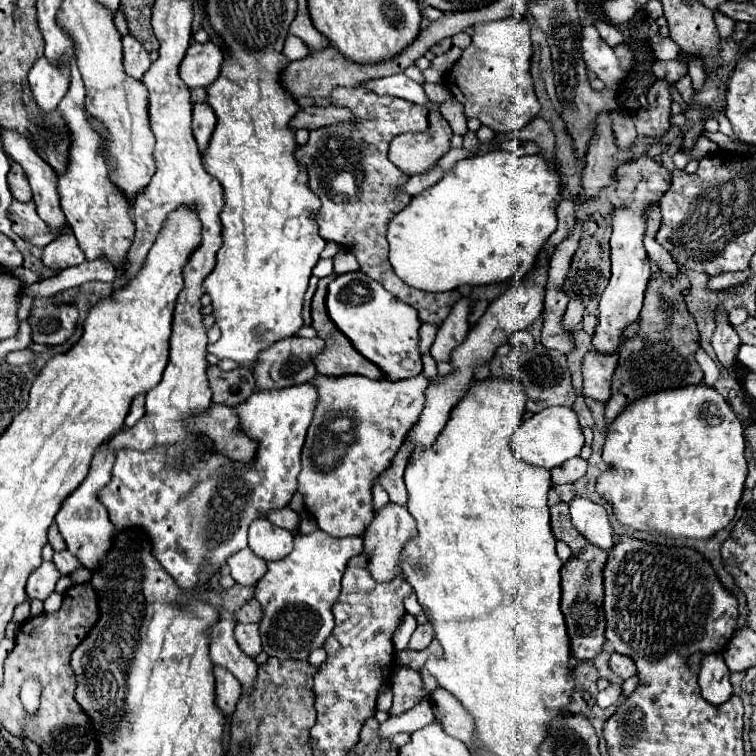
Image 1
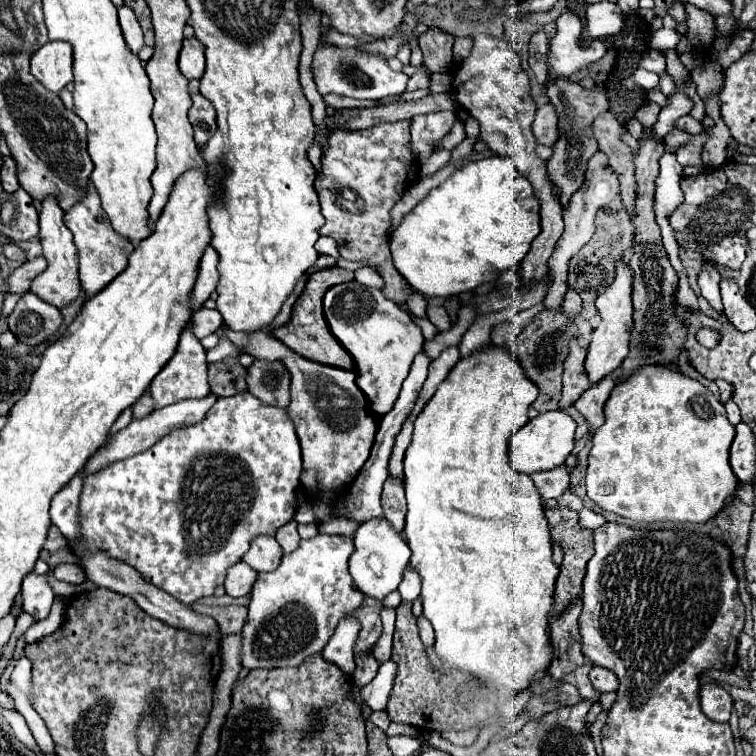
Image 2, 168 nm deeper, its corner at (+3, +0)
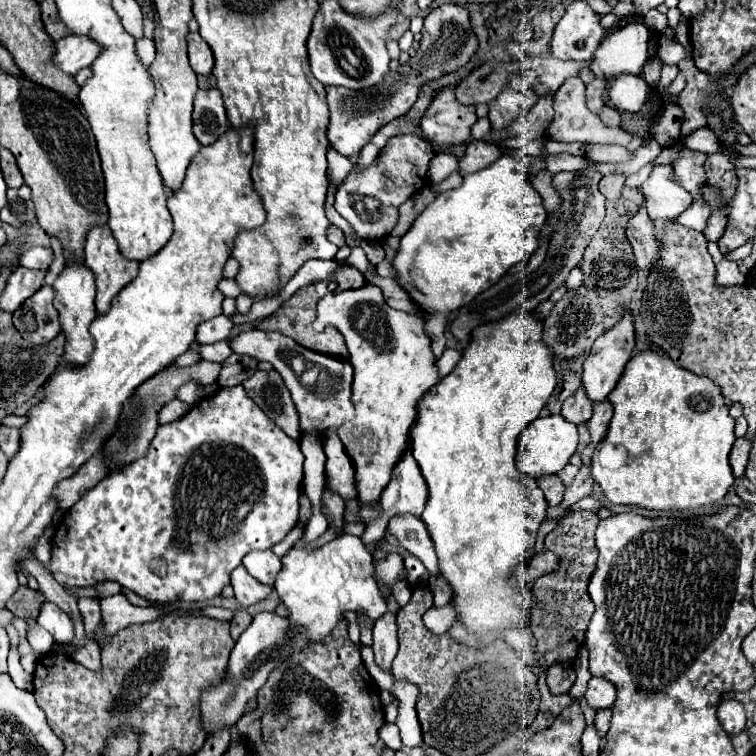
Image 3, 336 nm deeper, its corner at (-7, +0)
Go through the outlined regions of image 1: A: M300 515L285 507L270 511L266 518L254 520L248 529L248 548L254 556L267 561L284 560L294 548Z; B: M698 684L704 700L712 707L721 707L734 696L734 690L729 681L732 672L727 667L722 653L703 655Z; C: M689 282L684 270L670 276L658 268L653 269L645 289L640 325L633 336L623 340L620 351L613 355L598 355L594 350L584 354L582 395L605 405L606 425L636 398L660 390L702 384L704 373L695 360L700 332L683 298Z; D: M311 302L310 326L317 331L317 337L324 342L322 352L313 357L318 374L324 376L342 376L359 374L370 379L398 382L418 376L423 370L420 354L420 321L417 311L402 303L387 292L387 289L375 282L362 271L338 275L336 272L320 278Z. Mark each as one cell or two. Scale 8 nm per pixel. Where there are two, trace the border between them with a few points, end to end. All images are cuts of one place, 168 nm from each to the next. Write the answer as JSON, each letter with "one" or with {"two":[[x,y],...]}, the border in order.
{"A":{"two":[[267,517],[275,525],[288,529],[293,533]]},"B":"one","C":{"two":[[618,353],[617,364],[612,374],[610,395],[605,405]]},"D":{"two":[[337,274],[326,289],[324,300],[326,313],[350,343],[378,368],[384,378]]}}

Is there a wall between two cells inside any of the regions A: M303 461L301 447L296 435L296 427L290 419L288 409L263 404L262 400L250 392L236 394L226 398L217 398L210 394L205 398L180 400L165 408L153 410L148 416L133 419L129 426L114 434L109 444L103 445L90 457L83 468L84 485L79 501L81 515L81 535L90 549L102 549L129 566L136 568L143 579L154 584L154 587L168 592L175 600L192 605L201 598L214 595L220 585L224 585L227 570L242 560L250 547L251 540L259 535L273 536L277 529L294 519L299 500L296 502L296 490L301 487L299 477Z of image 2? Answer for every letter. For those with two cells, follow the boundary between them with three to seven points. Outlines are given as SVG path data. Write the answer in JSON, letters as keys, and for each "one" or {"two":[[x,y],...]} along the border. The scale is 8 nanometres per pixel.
{"A":{"two":[[217,398],[196,423],[174,429],[150,447],[85,475]]}}

